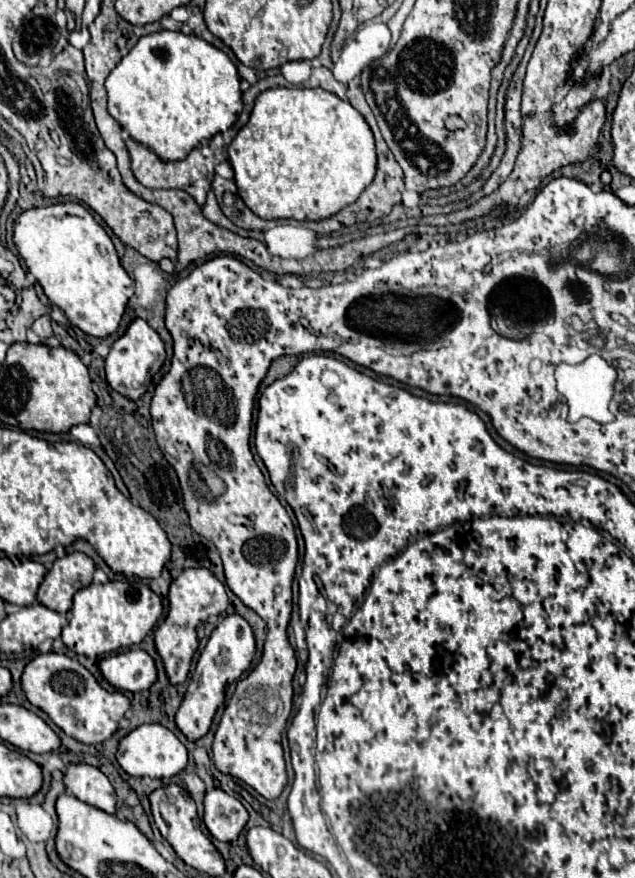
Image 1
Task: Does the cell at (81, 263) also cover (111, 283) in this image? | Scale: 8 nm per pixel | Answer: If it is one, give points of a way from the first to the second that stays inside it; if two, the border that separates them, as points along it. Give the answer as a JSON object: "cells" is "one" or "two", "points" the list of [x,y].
{"cells":"one","points":[[97,270],[112,280]]}

